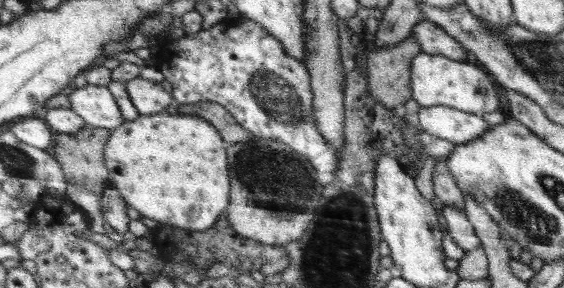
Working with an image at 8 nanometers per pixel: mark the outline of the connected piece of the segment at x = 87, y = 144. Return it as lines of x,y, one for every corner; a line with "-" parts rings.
86,124
86,127
78,133
72,135
59,133
56,135
56,142
51,151
59,160
67,184
72,184
78,188
86,188
86,190
92,190
97,194
107,188
110,171
106,165
105,149
111,136
111,131
111,129

